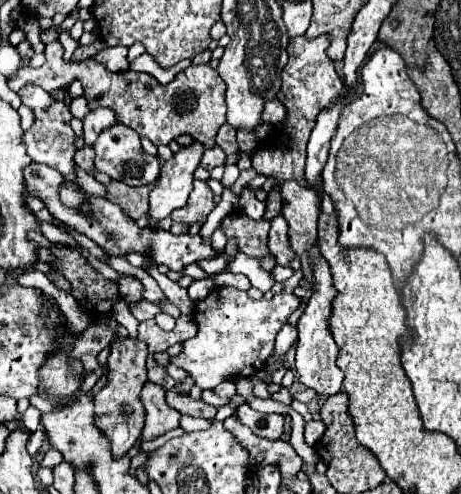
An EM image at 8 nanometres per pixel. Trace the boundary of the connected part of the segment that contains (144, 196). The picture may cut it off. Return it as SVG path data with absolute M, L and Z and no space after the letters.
M111 182L107 186L107 200L121 206L133 220L137 220L149 210L149 190L153 190L153 184L125 186L123 182Z

